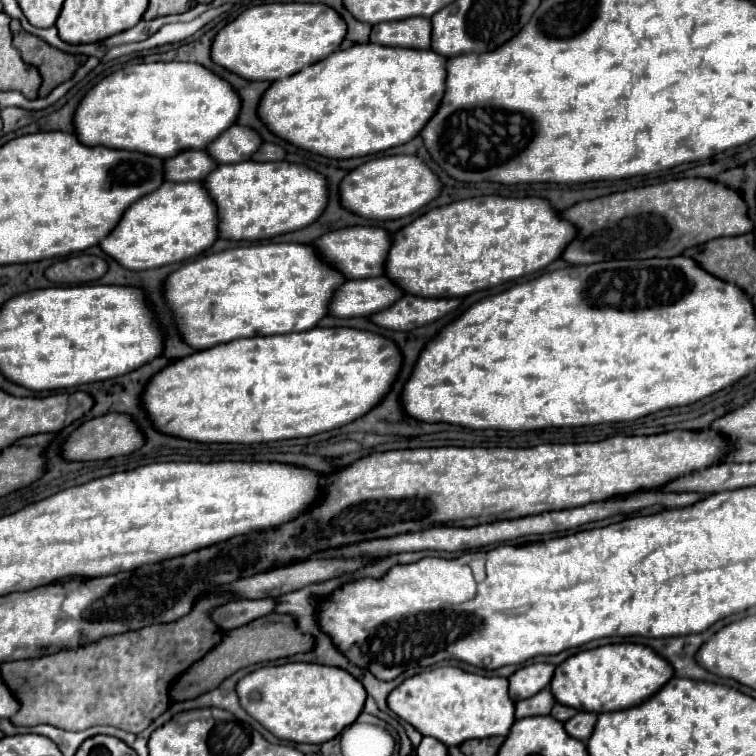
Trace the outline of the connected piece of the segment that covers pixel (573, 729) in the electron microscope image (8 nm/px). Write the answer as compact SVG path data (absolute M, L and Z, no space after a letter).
M578 712L574 718L570 718L564 726L566 726L566 732L582 742L588 742L592 730L594 730L594 724L596 724L596 718L598 714L594 712Z

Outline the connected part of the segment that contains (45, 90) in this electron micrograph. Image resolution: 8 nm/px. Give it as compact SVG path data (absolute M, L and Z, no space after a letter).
M16 20L12 22L14 32L14 46L20 50L22 60L36 66L42 76L42 86L38 96L48 96L58 84L70 80L78 68L78 60L72 54L66 54L44 40L28 34Z

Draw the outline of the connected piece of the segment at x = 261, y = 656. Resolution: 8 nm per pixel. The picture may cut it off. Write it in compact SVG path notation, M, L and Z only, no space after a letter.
M270 614L270 616L258 618L258 620L242 626L242 628L226 632L226 636L218 644L218 648L212 648L202 660L192 664L178 678L178 682L170 688L170 700L180 702L180 700L188 700L188 698L198 698L200 694L204 694L204 692L216 688L218 684L222 684L222 680L226 680L234 672L238 672L240 668L246 668L246 666L252 666L252 664L258 664L258 662L288 658L288 656L294 656L298 652L310 652L312 648L314 648L314 638L310 634L304 634L298 628L294 616L290 616L290 614Z

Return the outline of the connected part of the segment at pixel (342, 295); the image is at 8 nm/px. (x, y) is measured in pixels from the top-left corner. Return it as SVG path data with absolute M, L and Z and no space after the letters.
M386 276L346 280L334 298L330 300L330 316L334 318L356 318L370 316L392 306L404 292L392 284Z

